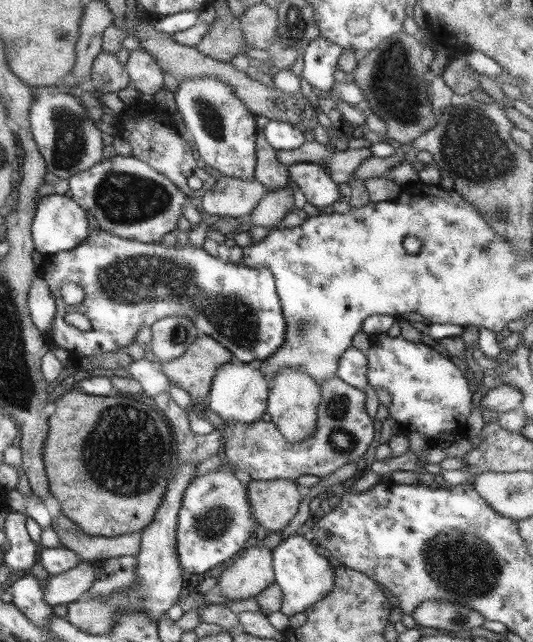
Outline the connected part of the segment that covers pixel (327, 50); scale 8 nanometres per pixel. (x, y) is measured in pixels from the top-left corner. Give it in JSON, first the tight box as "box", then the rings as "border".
{"box":[302,36,344,91],"border":[[[322,36],[310,41],[305,49],[302,54],[304,60],[302,78],[320,91],[331,90],[336,82],[334,73],[338,60],[344,49]]]}

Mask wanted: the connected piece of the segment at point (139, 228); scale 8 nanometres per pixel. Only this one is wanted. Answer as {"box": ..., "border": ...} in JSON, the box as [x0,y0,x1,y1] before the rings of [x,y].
{"box":[69,154,188,244],"border":[[[112,154],[88,170],[78,171],[69,178],[69,189],[72,192],[71,201],[76,202],[92,218],[96,218],[102,230],[124,240],[136,240],[144,244],[160,243],[167,232],[177,227],[188,198],[171,180],[133,155]]]}

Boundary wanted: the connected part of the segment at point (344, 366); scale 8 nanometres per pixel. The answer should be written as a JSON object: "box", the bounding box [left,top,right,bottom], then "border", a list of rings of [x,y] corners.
{"box":[337,348,369,391],"border":[[[347,348],[347,351],[341,356],[337,377],[346,384],[365,391],[369,383],[368,363],[367,357],[359,349]]]}

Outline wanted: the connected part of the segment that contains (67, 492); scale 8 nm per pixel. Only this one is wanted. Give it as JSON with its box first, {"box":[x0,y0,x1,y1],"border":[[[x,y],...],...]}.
{"box":[44,390,175,538],"border":[[[76,390],[67,391],[60,396],[55,404],[51,407],[48,420],[49,432],[44,448],[44,466],[46,466],[46,476],[48,478],[49,489],[54,498],[62,504],[62,512],[70,520],[83,530],[83,534],[91,536],[103,536],[106,538],[116,537],[119,535],[140,533],[147,526],[152,524],[156,511],[162,504],[164,495],[168,487],[168,479],[174,474],[175,465],[175,445],[171,428],[168,426],[166,418],[159,412],[156,412],[150,404],[144,404],[143,398],[125,396],[118,394],[116,396],[93,396],[80,393]]]}

